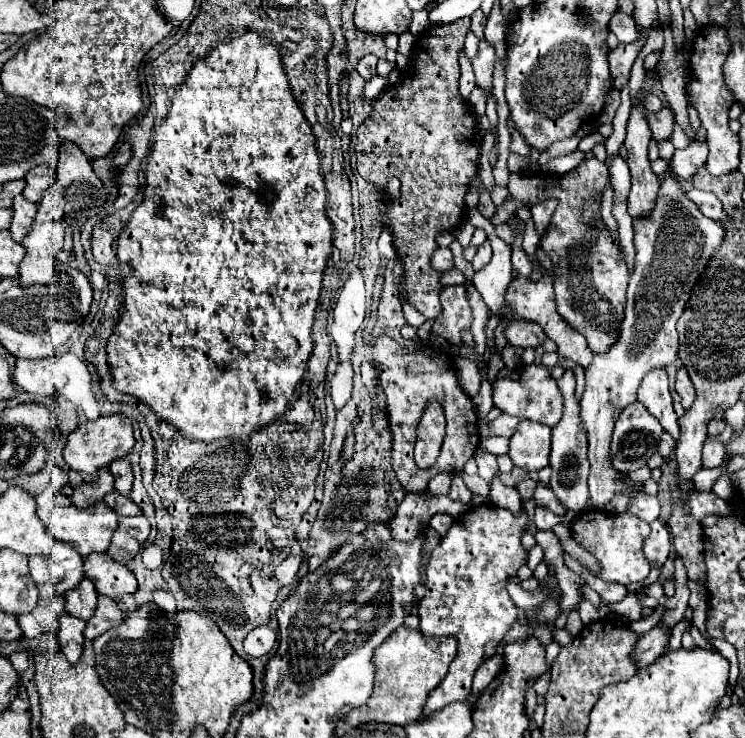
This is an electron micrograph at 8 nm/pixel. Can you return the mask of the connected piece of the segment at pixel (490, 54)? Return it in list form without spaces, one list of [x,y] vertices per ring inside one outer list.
[[[481,39],[477,57],[473,59],[473,73],[475,73],[475,79],[477,79],[477,87],[485,93],[485,97],[491,93],[493,63],[495,63],[495,51],[485,39]]]

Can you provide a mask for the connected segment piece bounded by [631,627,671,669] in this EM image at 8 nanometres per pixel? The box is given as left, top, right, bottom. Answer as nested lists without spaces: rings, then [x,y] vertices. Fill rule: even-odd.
[[[653,627],[649,633],[645,633],[639,639],[639,645],[635,645],[635,653],[631,653],[631,657],[635,657],[635,665],[637,669],[651,665],[651,661],[655,661],[669,643],[671,631],[665,631],[661,627]]]

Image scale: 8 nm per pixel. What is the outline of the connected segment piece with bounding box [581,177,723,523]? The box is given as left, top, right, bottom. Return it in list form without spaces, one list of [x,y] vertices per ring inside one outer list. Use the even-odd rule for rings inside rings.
[[[667,177],[661,183],[659,197],[651,215],[637,219],[635,227],[635,273],[627,287],[625,321],[621,337],[605,355],[595,355],[587,375],[587,387],[581,397],[581,419],[589,439],[589,493],[591,505],[601,509],[615,493],[633,495],[629,511],[639,519],[651,523],[659,519],[659,501],[641,493],[641,485],[627,487],[609,463],[609,443],[615,419],[633,401],[637,401],[637,389],[641,379],[659,367],[667,367],[677,361],[679,339],[675,323],[683,313],[691,289],[697,283],[697,275],[703,273],[713,251],[723,243],[723,227],[719,221],[705,217],[699,207],[685,197],[675,177]]]

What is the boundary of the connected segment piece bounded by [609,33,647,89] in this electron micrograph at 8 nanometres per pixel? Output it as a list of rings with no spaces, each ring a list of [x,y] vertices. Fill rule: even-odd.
[[[643,33],[635,43],[619,43],[619,47],[609,51],[609,67],[611,67],[611,77],[613,77],[613,85],[617,89],[621,89],[623,85],[629,83],[629,71],[633,61],[637,59],[637,55],[641,53],[643,45],[645,45],[647,33]]]

